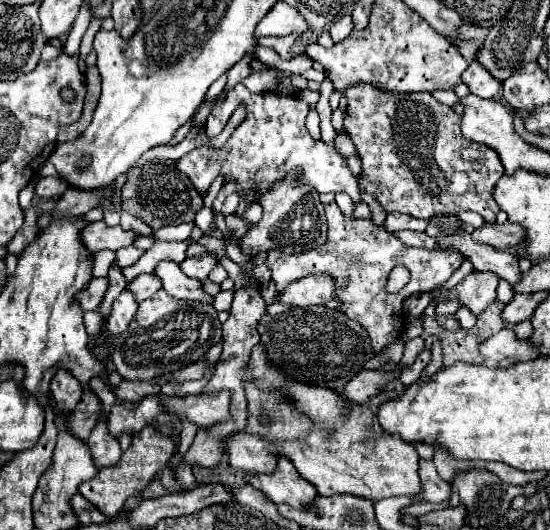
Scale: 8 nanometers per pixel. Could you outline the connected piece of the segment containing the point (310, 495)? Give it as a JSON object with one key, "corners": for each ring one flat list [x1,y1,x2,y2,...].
{"corners":[[286,456,278,458,278,466,272,474,248,474,248,482,262,490,274,504,310,506,318,496,316,488,308,484]]}

